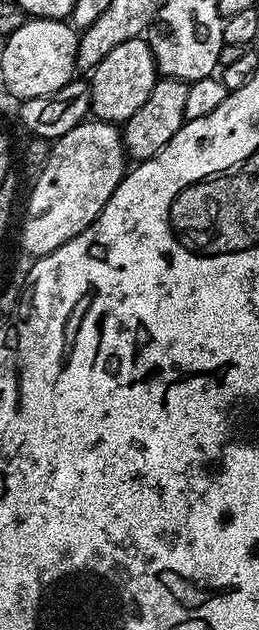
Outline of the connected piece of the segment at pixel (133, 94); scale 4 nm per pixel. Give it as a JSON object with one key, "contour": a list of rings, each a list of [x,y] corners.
{"contour":[[[147,37],[126,40],[126,44],[118,44],[107,56],[96,65],[90,74],[92,88],[91,113],[101,122],[123,124],[128,121],[146,100],[150,100],[150,92],[154,92],[154,84],[158,80],[158,71],[154,52],[150,48]]]}

